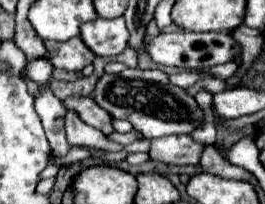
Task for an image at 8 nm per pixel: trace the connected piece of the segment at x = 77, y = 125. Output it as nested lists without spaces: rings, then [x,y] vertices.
[[[67,110],[65,116],[65,132],[67,132],[67,140],[73,146],[89,146],[89,148],[101,148],[105,152],[119,152],[123,150],[121,144],[111,142],[105,134],[101,134],[99,130],[87,126],[75,110]]]

